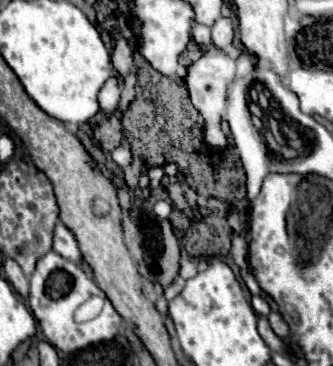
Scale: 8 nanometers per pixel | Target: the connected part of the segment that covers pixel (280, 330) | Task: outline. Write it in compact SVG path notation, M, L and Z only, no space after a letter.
M270 312L270 314L268 314L268 322L270 322L272 330L274 330L280 338L290 336L290 326L284 322L284 318L282 318L278 312Z

